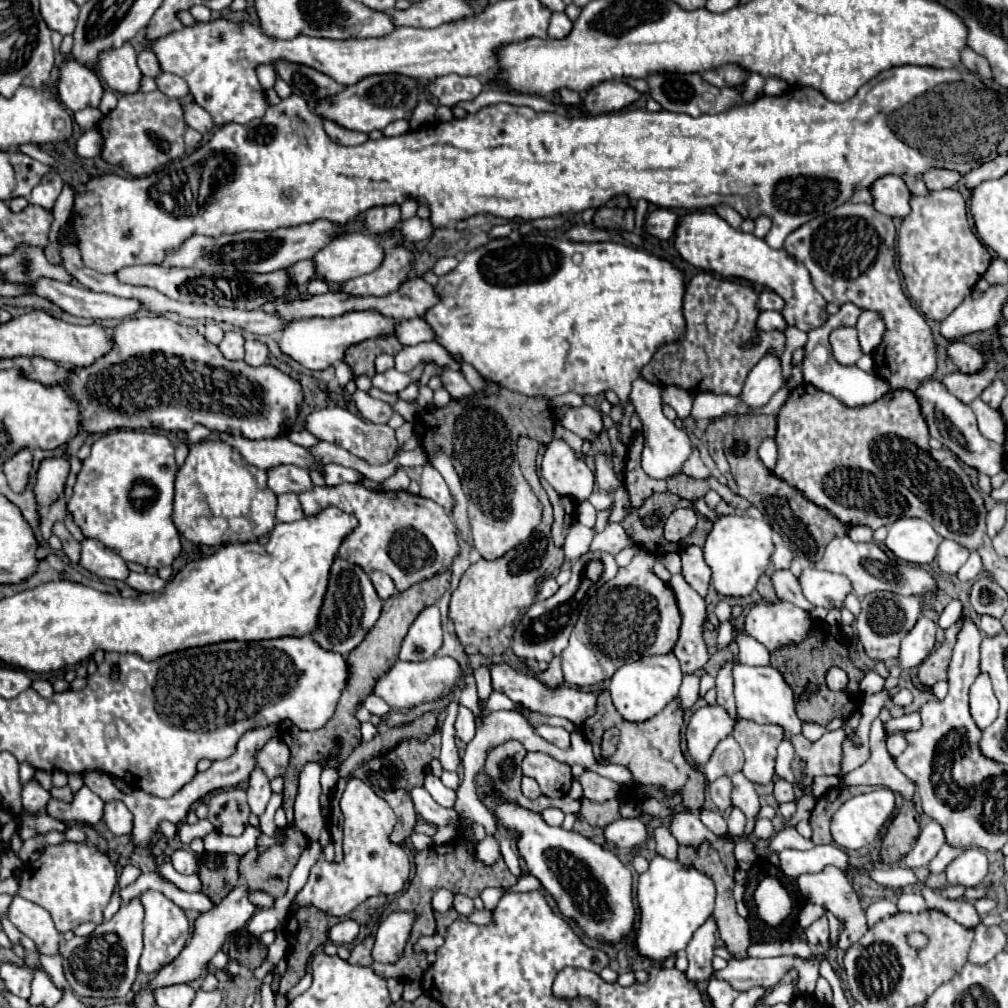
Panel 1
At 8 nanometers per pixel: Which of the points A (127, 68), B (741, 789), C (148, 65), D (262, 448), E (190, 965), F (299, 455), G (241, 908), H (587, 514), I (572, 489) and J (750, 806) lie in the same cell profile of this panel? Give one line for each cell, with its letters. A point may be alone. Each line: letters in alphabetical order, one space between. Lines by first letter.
A
B J
C
D F
E G
H
I

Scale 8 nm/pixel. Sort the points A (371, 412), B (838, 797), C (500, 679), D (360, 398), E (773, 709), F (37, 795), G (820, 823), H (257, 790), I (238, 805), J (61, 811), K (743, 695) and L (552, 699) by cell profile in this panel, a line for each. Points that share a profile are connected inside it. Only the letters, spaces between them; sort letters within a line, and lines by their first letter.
A D
B G
C L
E K
F
H
I
J

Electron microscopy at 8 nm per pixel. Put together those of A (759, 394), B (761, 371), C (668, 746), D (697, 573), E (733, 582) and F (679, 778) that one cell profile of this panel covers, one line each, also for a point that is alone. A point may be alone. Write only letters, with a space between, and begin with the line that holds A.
A B
C F
D
E

